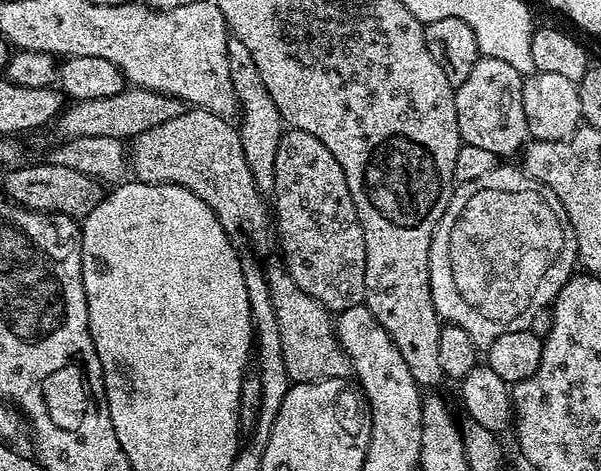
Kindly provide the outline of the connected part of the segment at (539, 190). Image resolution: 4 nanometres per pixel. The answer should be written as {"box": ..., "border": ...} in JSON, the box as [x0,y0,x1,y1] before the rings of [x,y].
{"box":[430,166,578,350],"border":[[[500,166],[476,182],[458,184],[436,226],[430,247],[434,309],[439,321],[460,326],[478,349],[485,350],[500,334],[530,328],[533,320],[553,305],[562,287],[575,275],[578,263],[576,234],[560,198],[521,167]]]}

